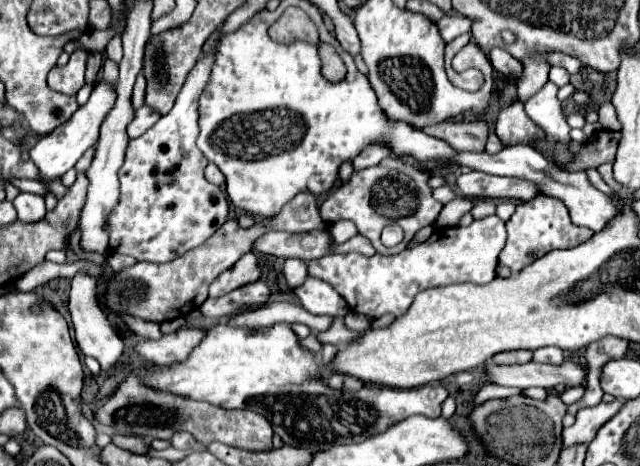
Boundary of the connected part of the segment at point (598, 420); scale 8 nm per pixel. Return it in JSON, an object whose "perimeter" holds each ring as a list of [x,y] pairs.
{"perimeter":[[[613,401],[613,403],[599,403],[595,407],[579,409],[579,413],[575,415],[575,423],[563,429],[563,449],[593,441],[593,437],[597,435],[597,429],[605,421],[609,421],[609,417],[613,417],[621,407],[623,407],[621,401]]]}

